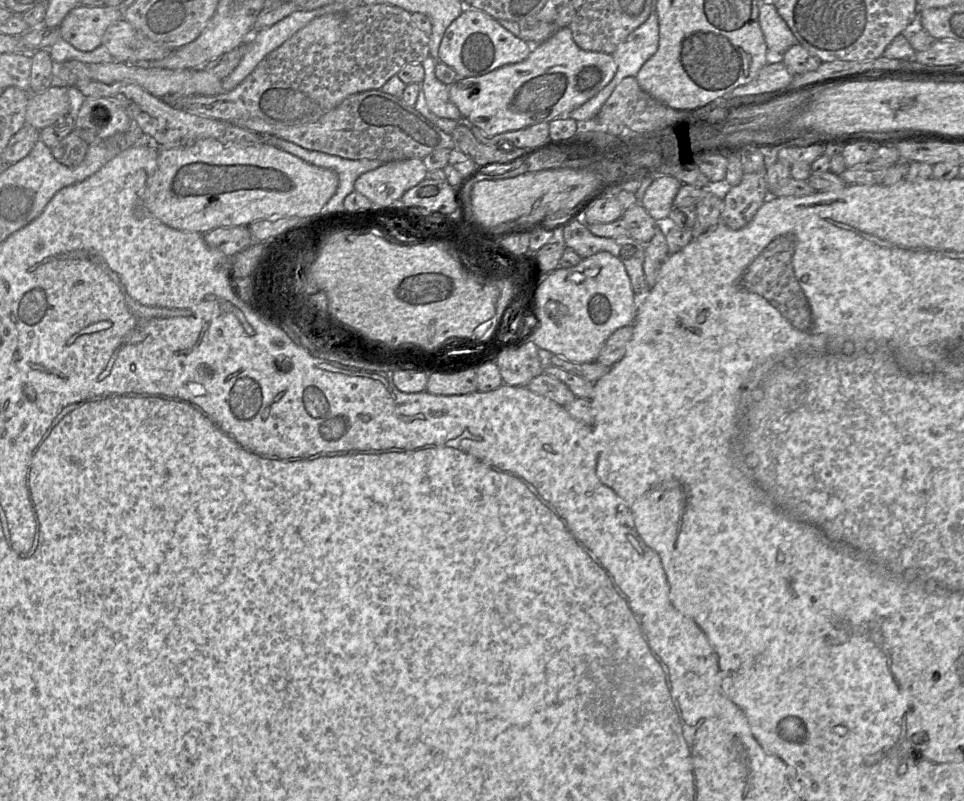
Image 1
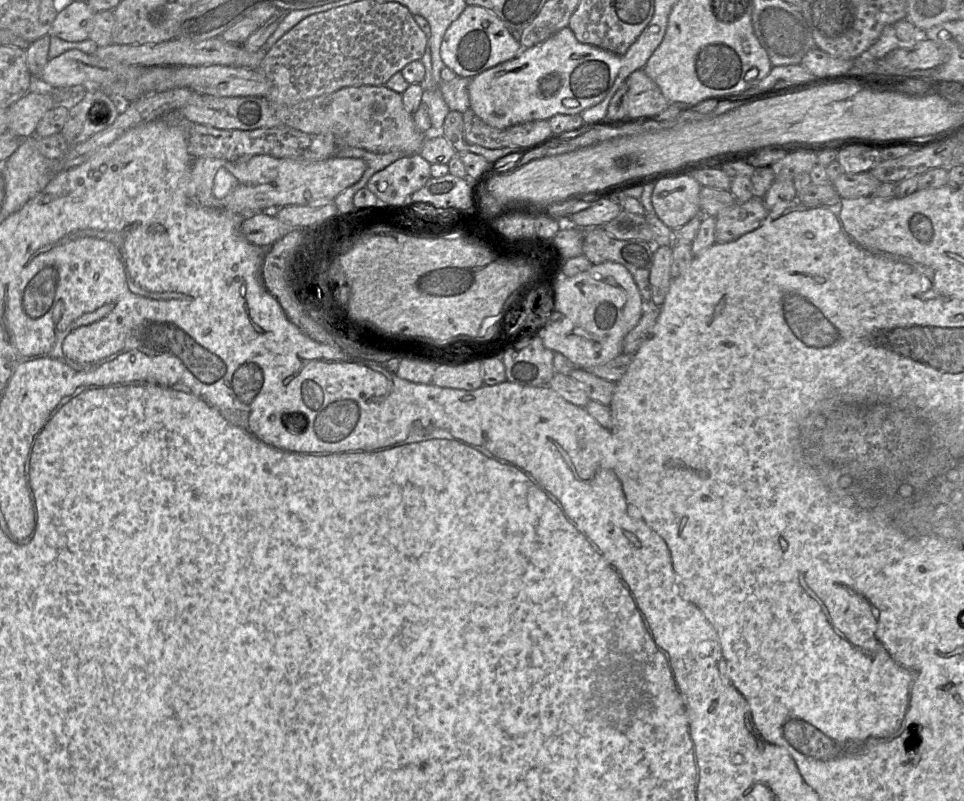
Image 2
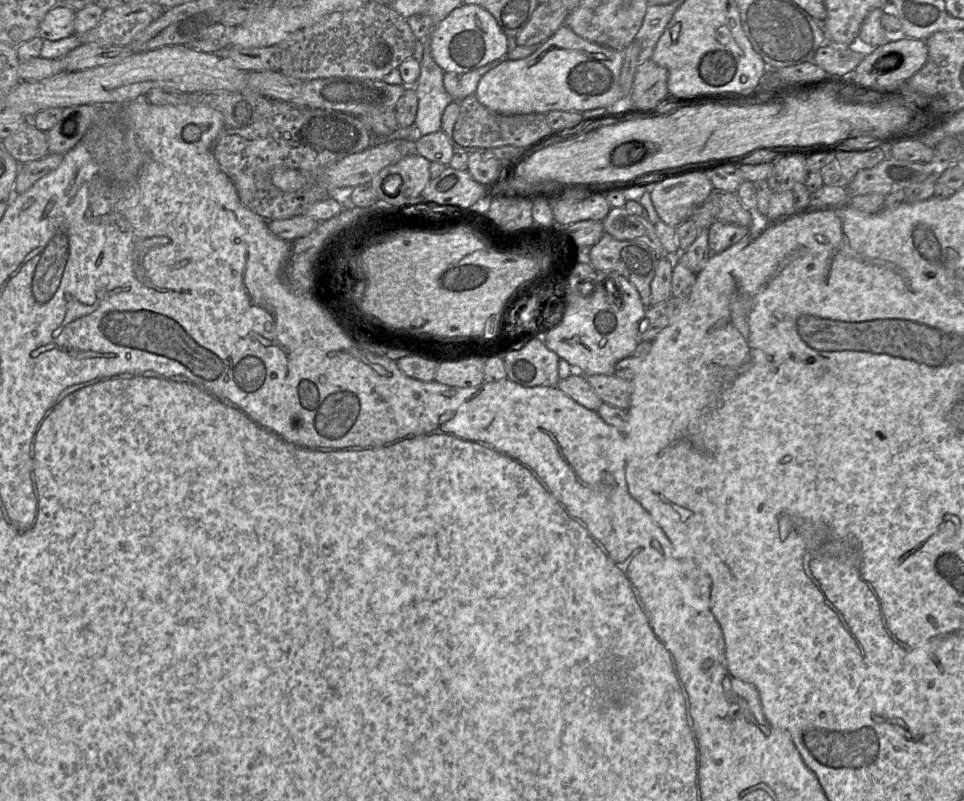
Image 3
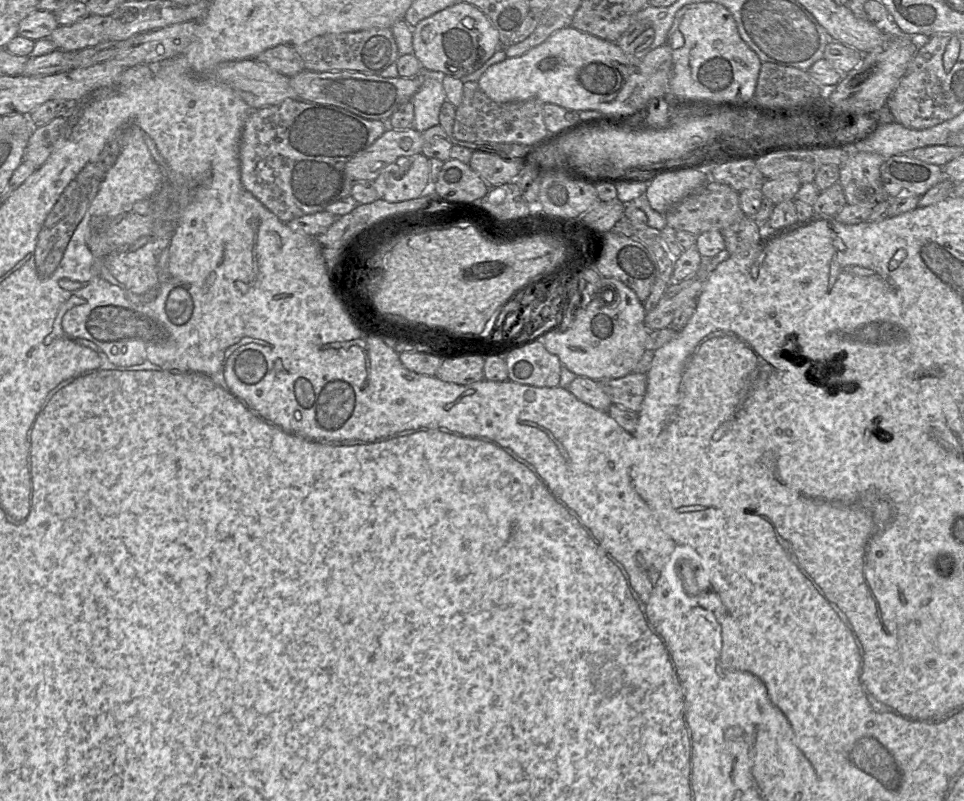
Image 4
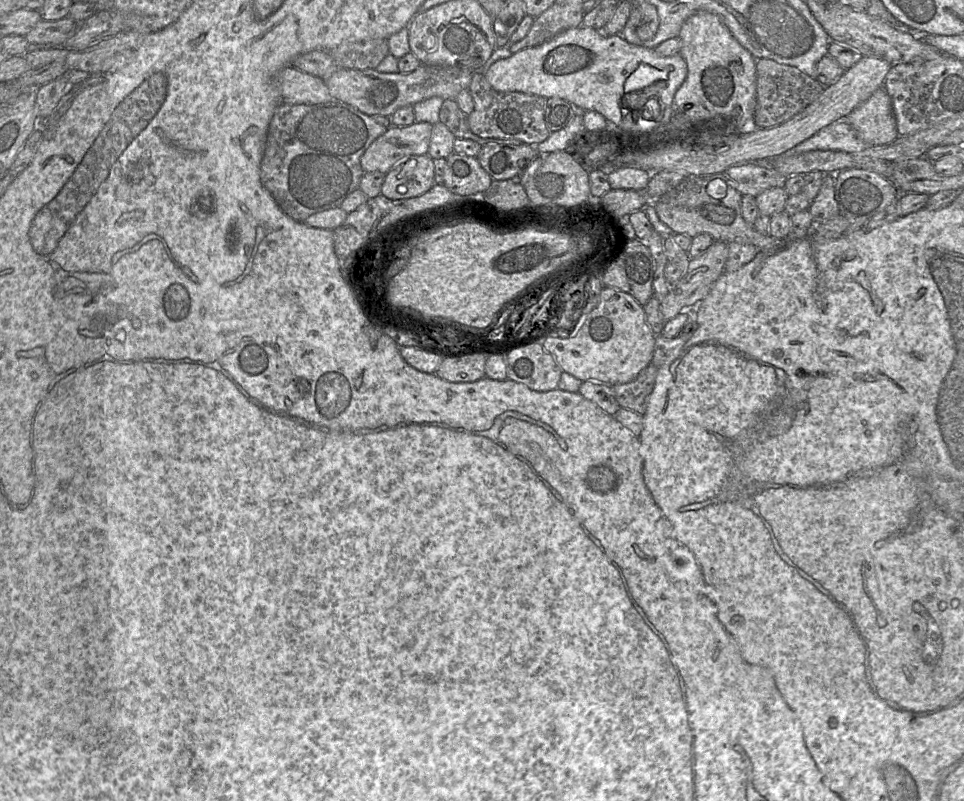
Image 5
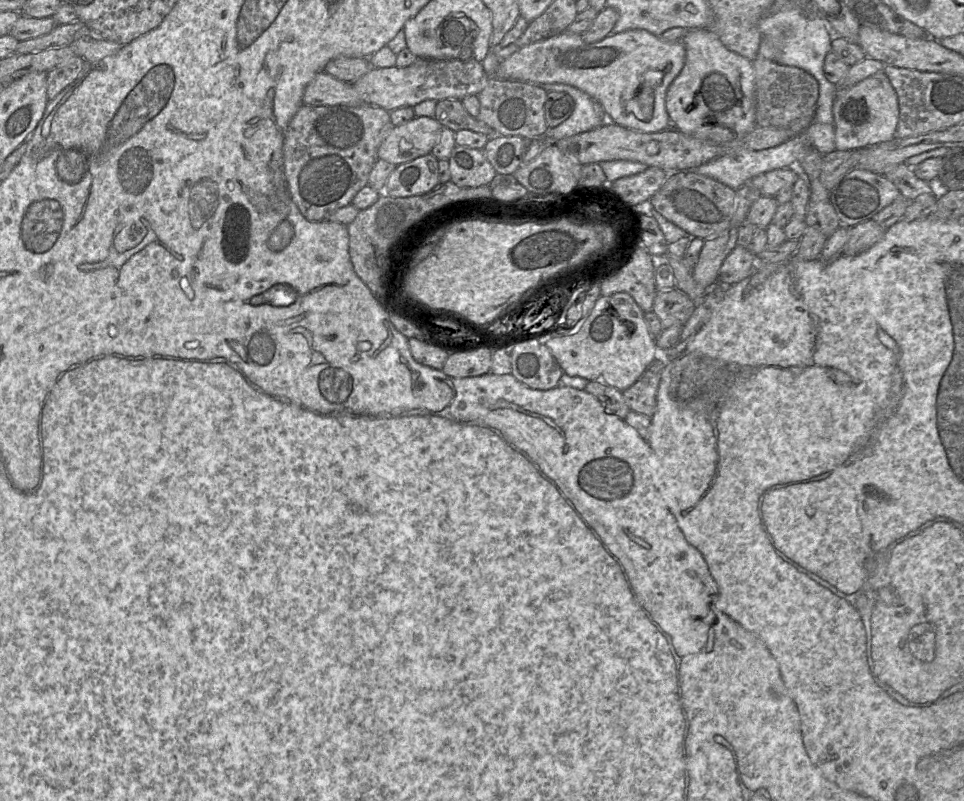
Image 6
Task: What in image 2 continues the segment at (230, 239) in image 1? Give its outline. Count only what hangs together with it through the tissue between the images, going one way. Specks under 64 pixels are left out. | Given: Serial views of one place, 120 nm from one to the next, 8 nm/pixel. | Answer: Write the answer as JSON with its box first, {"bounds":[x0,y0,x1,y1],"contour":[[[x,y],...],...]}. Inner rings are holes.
{"bounds":[241,213,298,248],"contour":[[[263,213],[245,217],[241,225],[245,238],[262,248],[269,248],[293,229],[298,228],[285,224],[274,215]]]}

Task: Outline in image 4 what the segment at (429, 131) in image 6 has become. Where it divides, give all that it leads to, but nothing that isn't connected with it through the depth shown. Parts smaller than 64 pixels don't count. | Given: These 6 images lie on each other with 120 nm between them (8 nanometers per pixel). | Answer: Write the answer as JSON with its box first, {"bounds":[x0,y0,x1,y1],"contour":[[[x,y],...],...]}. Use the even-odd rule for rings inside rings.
{"bounds":[345,127,422,182],"contour":[[[413,127],[387,129],[369,147],[352,157],[345,166],[345,173],[353,182],[372,180],[399,157],[421,153],[422,132]]]}

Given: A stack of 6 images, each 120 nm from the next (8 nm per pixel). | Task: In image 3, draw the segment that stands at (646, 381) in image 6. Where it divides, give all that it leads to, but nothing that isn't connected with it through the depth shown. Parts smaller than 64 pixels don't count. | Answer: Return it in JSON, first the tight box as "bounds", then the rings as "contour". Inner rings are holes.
{"bounds":[585,374,632,410],"contour":[[[595,374],[585,376],[603,403],[628,410],[632,394],[632,382],[615,375]]]}

